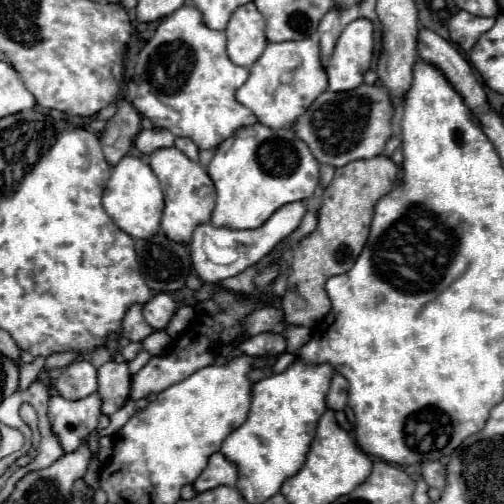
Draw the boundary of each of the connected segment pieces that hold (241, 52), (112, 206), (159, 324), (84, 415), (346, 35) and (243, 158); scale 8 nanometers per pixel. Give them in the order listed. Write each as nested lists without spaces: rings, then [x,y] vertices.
[[[246,3],[232,13],[226,27],[228,57],[240,67],[250,67],[268,45],[264,33],[264,17],[254,3]]]
[[[126,155],[118,165],[112,167],[112,177],[104,187],[102,205],[104,211],[110,215],[110,219],[134,239],[150,239],[160,229],[160,217],[164,209],[162,189],[150,165],[138,157]]]
[[[158,293],[154,295],[142,309],[146,323],[152,329],[166,329],[166,325],[170,323],[172,315],[176,313],[176,303],[168,293]]]
[[[92,393],[78,401],[68,401],[62,399],[60,395],[54,395],[48,401],[48,419],[64,453],[76,451],[86,441],[90,431],[96,429],[98,417],[100,417],[98,393]]]
[[[356,19],[348,23],[342,31],[342,35],[336,41],[334,53],[330,55],[326,73],[328,73],[328,89],[330,91],[346,91],[346,89],[356,89],[362,85],[364,73],[370,69],[374,57],[374,25],[370,19]]]
[[[260,123],[240,129],[240,133],[236,133],[216,149],[216,155],[208,165],[208,175],[216,187],[212,225],[226,225],[228,229],[258,229],[258,225],[264,225],[270,219],[270,213],[278,211],[282,205],[314,195],[314,189],[318,187],[318,167],[320,165],[318,161],[314,161],[308,145],[294,131],[272,131]]]

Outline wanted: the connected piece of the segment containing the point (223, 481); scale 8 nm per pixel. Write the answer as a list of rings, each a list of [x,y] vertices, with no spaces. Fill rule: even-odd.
[[[214,453],[208,461],[208,467],[194,481],[194,489],[198,493],[202,493],[202,491],[214,489],[218,485],[234,487],[236,481],[238,481],[238,467],[232,461],[228,461],[222,453]]]

